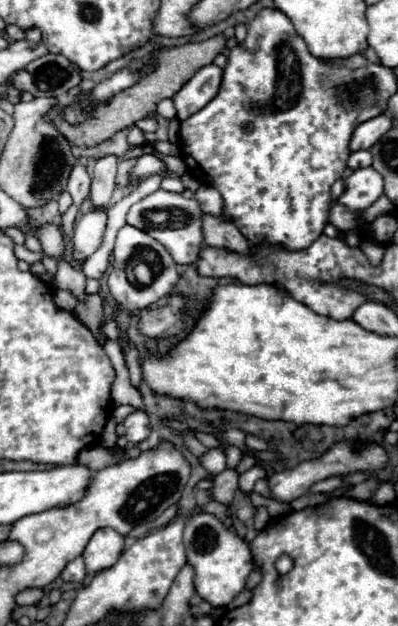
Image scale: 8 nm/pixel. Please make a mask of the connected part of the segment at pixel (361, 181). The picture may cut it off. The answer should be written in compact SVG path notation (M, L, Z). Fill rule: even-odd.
M372 166L358 168L346 178L346 190L338 198L338 202L354 210L368 208L370 204L374 204L374 200L382 196L380 184L382 184L382 176Z

